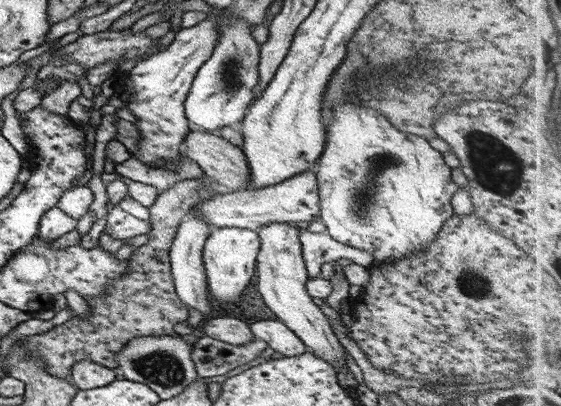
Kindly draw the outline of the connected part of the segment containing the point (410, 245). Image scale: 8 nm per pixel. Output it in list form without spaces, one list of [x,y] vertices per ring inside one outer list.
[[[350,97],[350,99],[346,99],[346,101],[342,101],[342,103],[338,103],[336,107],[333,107],[329,111],[329,117],[323,120],[327,128],[326,142],[324,143],[324,148],[315,166],[312,168],[316,175],[318,185],[318,223],[324,226],[324,231],[334,241],[371,255],[371,258],[373,258],[372,265],[385,265],[386,263],[397,261],[401,256],[409,256],[409,254],[417,252],[419,248],[427,248],[427,246],[433,242],[433,238],[437,236],[440,228],[453,217],[450,196],[458,190],[458,187],[451,179],[452,169],[443,162],[443,155],[439,153],[439,151],[431,148],[425,138],[413,134],[409,135],[409,133],[405,132],[401,133],[401,131],[393,129],[393,127],[387,123],[387,115],[383,115],[380,111],[375,111],[371,107],[362,107],[359,103],[356,97]]]

